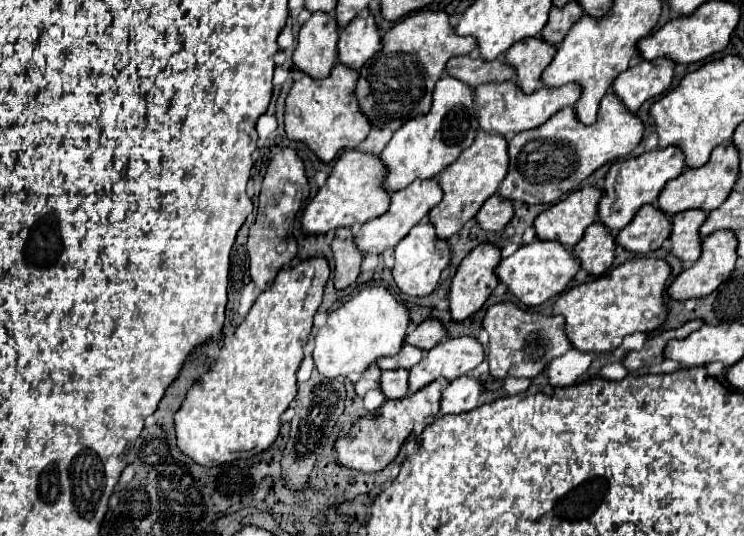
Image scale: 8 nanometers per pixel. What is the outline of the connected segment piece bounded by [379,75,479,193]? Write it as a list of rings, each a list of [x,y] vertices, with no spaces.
[[[441,77],[433,91],[433,107],[427,115],[419,115],[409,119],[401,129],[397,129],[389,141],[389,145],[379,155],[387,173],[381,187],[387,193],[399,191],[415,179],[433,179],[447,165],[451,165],[461,151],[465,151],[479,131],[473,91],[457,81],[455,77]]]

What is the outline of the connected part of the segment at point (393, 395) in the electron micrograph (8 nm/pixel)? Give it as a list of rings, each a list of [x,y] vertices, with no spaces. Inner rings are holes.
[[[407,369],[383,371],[381,373],[381,391],[387,399],[403,399],[409,393],[407,387]]]

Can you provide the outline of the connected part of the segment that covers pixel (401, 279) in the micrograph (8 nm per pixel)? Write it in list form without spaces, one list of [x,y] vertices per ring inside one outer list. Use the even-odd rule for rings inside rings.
[[[419,223],[419,225],[415,225],[415,229],[411,229],[411,233],[407,233],[407,237],[403,237],[403,241],[399,241],[393,257],[395,257],[395,265],[393,265],[391,273],[393,273],[397,287],[405,295],[425,297],[425,295],[433,293],[433,289],[437,287],[437,283],[441,279],[441,271],[449,265],[451,249],[449,249],[447,241],[443,241],[435,235],[435,227],[431,227],[431,223]]]

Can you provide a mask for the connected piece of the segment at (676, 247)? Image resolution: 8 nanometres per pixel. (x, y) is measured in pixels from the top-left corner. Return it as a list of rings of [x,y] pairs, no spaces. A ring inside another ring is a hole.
[[[683,211],[671,219],[671,253],[681,261],[695,263],[701,257],[699,227],[705,217],[703,211]]]

